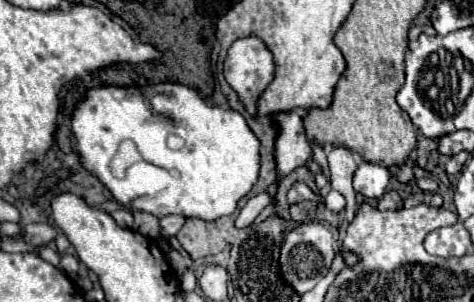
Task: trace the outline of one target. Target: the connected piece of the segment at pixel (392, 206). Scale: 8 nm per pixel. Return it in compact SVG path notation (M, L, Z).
M387 193L380 199L377 208L381 211L396 210L403 207L403 199L400 196L393 196L393 193Z

